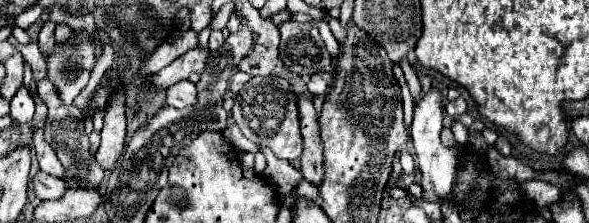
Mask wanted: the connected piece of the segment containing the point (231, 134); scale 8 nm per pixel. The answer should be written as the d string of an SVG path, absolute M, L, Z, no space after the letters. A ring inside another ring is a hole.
M232 124L223 130L223 136L226 141L234 146L235 149L245 152L258 152L258 146L241 133L239 127L236 124Z

